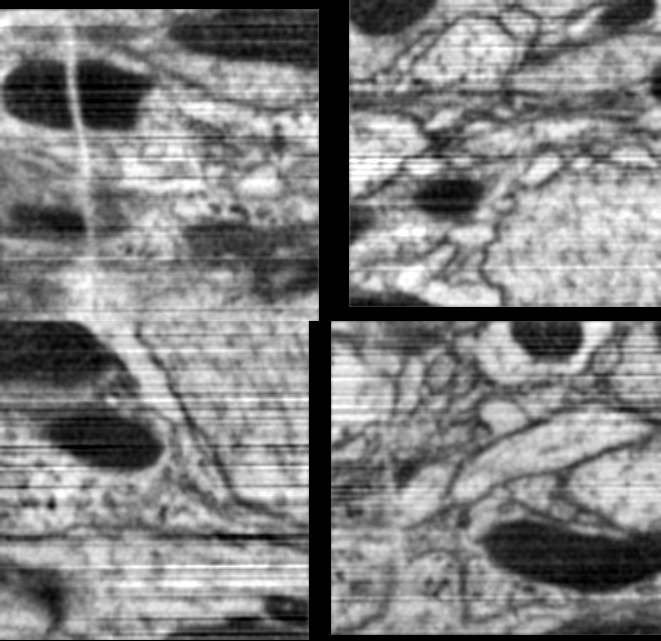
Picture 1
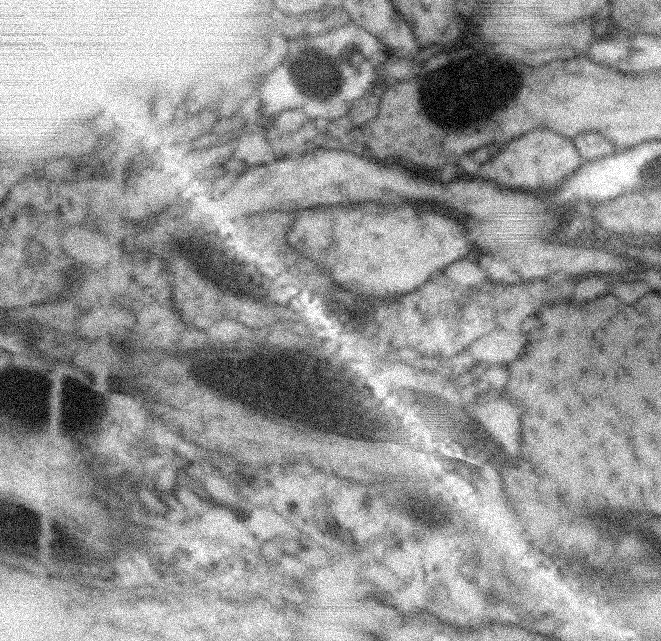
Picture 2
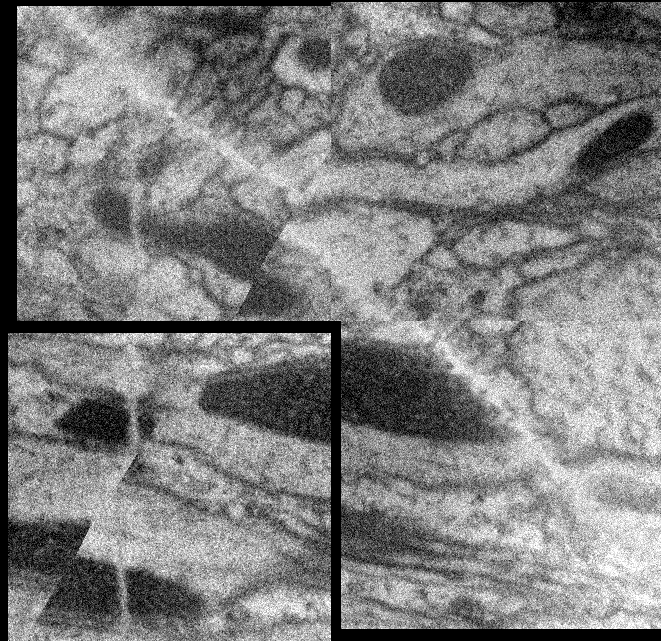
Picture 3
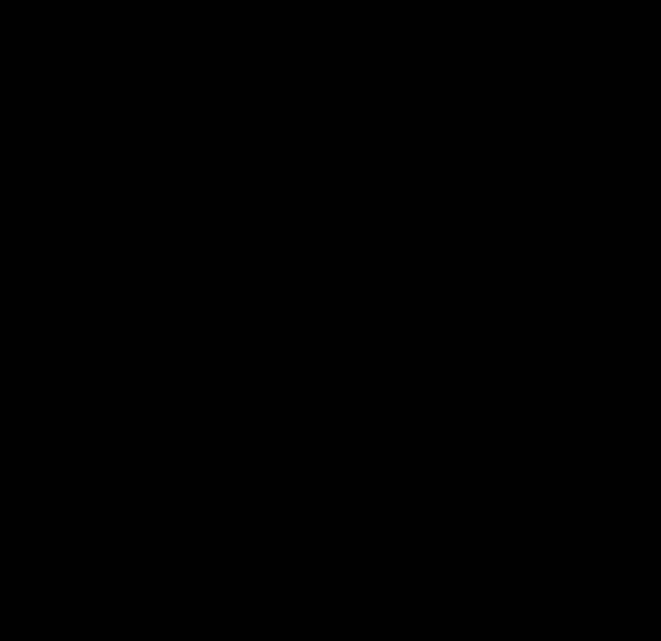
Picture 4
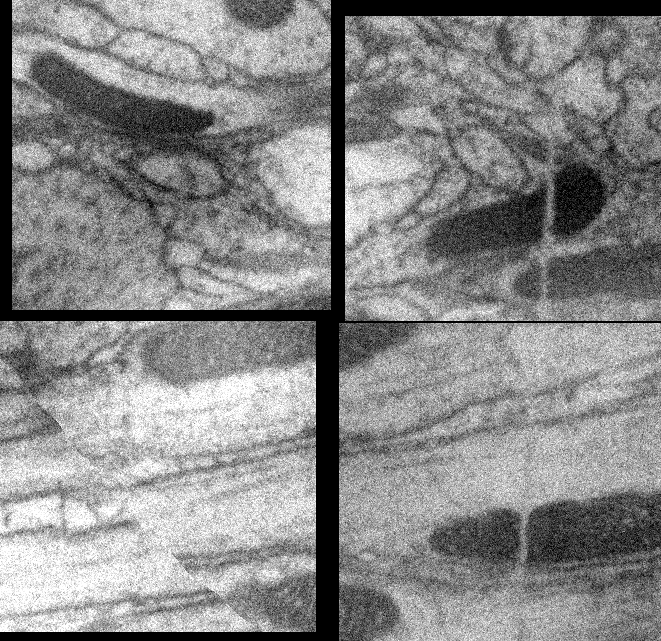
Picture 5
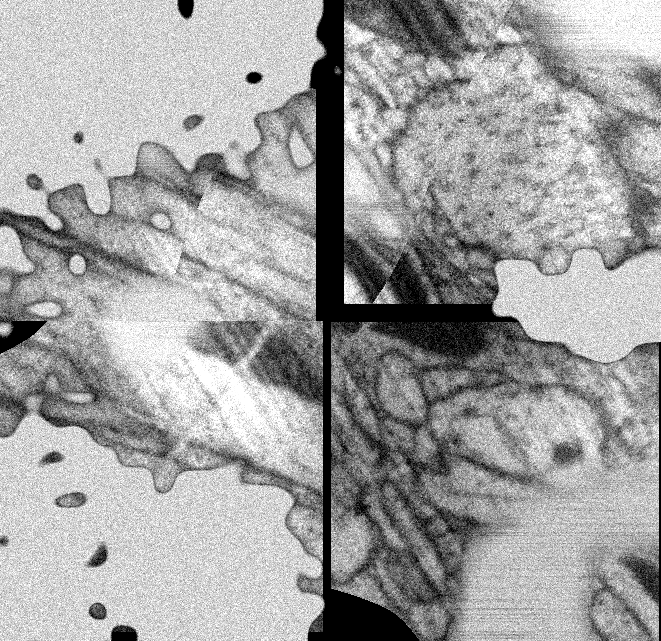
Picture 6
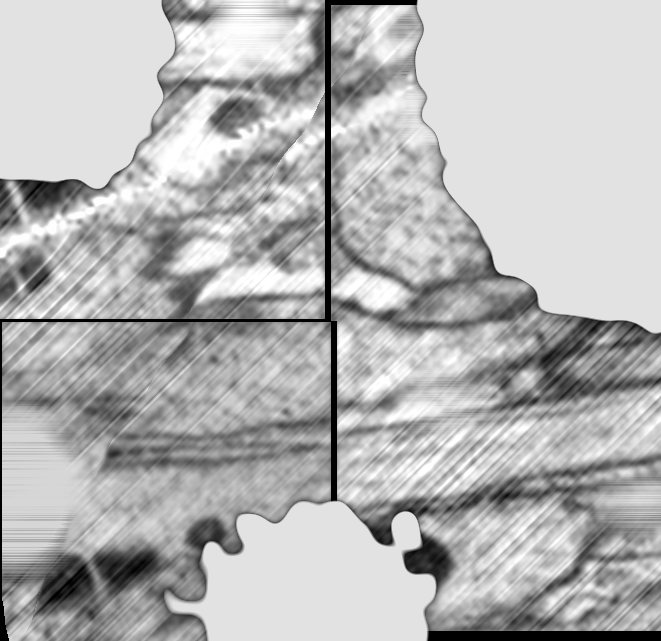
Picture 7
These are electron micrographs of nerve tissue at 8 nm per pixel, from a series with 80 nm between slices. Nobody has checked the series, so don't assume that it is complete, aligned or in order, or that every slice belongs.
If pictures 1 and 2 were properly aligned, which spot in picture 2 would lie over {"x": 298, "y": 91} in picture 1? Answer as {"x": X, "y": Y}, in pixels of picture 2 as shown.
{"x": 277, "y": 443}

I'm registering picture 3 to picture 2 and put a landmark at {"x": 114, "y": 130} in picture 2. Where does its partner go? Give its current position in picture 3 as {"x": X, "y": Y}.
{"x": 122, "y": 139}

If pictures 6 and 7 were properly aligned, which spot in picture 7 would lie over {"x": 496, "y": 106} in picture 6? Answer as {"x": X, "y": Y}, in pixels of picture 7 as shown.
{"x": 418, "y": 231}

